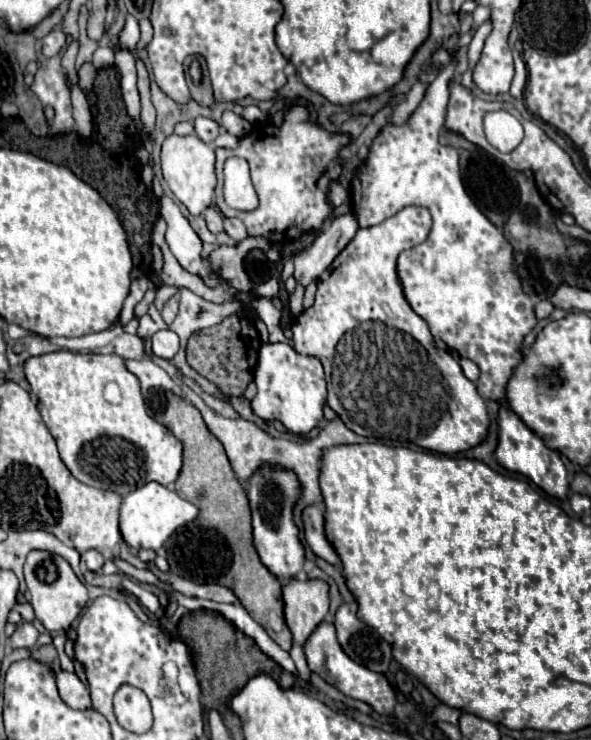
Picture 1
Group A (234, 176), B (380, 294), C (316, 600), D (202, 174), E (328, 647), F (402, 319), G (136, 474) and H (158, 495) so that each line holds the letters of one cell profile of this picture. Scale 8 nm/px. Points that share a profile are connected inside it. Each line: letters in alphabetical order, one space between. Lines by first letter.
A
B F
C
D
E
G
H

